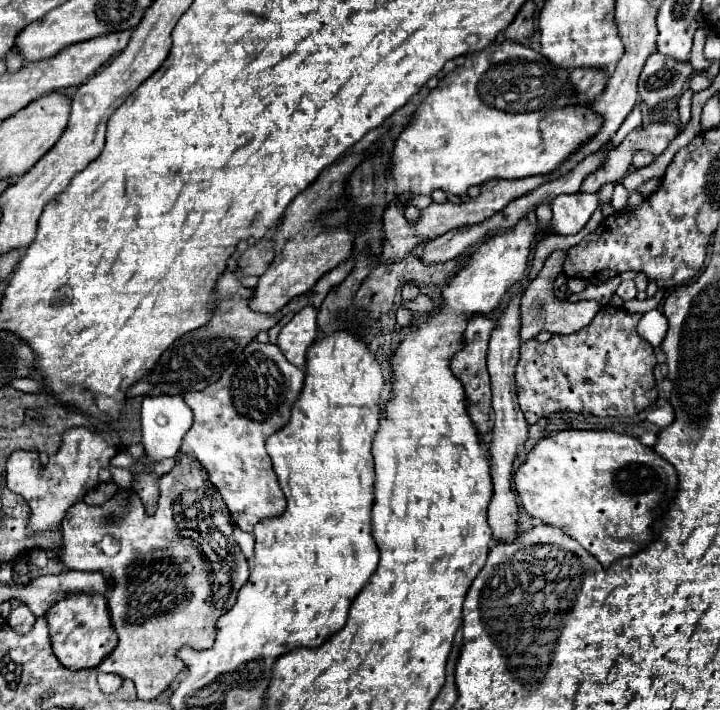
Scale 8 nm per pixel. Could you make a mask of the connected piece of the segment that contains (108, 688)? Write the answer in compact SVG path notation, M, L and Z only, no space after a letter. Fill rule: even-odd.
M99 672L99 688L103 692L117 692L121 688L121 684L123 684L123 676Z

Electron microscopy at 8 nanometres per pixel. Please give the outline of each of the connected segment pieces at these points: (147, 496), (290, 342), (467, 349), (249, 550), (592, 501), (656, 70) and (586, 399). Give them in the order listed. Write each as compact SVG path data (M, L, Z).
M167 458L167 460L163 460L161 464L155 464L155 466L151 468L151 472L135 474L133 488L135 488L135 492L139 494L139 498L143 500L143 506L145 506L145 512L147 512L147 514L155 514L155 510L157 510L157 498L159 498L157 478L159 478L163 472L169 472L173 466L175 466L175 458Z
M305 306L283 326L277 338L277 346L291 364L303 368L305 352L309 344L315 340L315 336L317 336L317 308Z
M471 316L467 320L467 328L463 332L463 344L461 350L449 360L451 372L455 374L455 378L461 380L463 388L465 388L465 402L467 402L467 412L477 428L477 434L481 438L485 438L489 434L489 418L491 418L491 388L489 388L489 374L485 368L485 358L487 358L487 344L489 344L489 334L493 330L495 322L487 316Z
M235 526L235 528L233 528L233 540L235 540L237 546L241 548L243 556L249 560L249 558L253 556L253 542L255 542L253 534L247 534L247 532L243 532L239 526Z
M561 430L561 432L553 432L545 438L541 438L535 448L527 454L525 462L515 470L513 474L513 486L515 486L515 494L521 502L521 508L535 520L541 520L543 524L555 526L559 530L563 530L565 534L569 534L571 538L575 538L587 552L591 552L603 566L609 566L611 562L615 562L621 556L631 556L635 552L639 552L651 538L653 538L653 520L657 516L663 514L669 498L675 494L675 468L671 468L671 464L667 460L663 460L661 456L657 456L649 446L643 446L637 438L625 436L625 434L617 434L617 432L609 432L609 430Z
M653 52L639 76L639 96L641 102L649 108L657 108L667 100L681 94L687 84L693 68L689 64L681 64L673 58L667 58L659 52Z
M613 304L603 306L593 322L569 336L551 336L545 344L527 340L521 344L521 360L517 364L517 396L527 424L535 424L539 418L551 412L591 412L595 416L635 416L655 402L657 392L653 388L653 368L657 364L653 346L643 340L635 326L641 314L629 314Z

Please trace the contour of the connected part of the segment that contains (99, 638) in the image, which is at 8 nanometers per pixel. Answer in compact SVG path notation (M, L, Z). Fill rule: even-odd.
M75 594L71 598L65 598L53 604L47 610L45 618L49 622L53 652L59 662L71 670L97 668L99 662L117 646L117 634L113 632L115 628L111 624L107 600L100 594Z

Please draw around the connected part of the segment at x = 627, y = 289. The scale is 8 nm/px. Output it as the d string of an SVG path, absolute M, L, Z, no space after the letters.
M623 280L617 288L617 296L621 296L623 300L633 300L635 294L637 294L637 288L635 288L633 280Z

